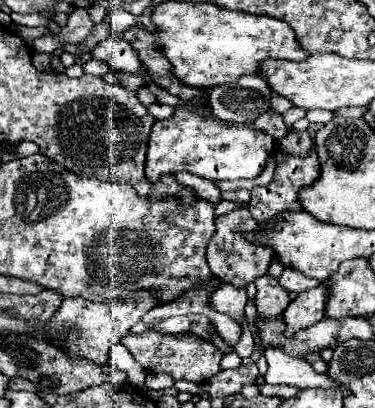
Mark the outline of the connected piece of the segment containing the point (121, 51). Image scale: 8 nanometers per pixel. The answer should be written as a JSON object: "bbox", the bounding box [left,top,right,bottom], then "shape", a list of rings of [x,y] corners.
{"bbox":[91,36,143,74],"shape":[[[109,36],[107,40],[99,42],[91,56],[97,60],[105,60],[113,70],[123,70],[131,74],[141,74],[143,70],[143,64],[139,62],[131,42],[119,36]]]}

